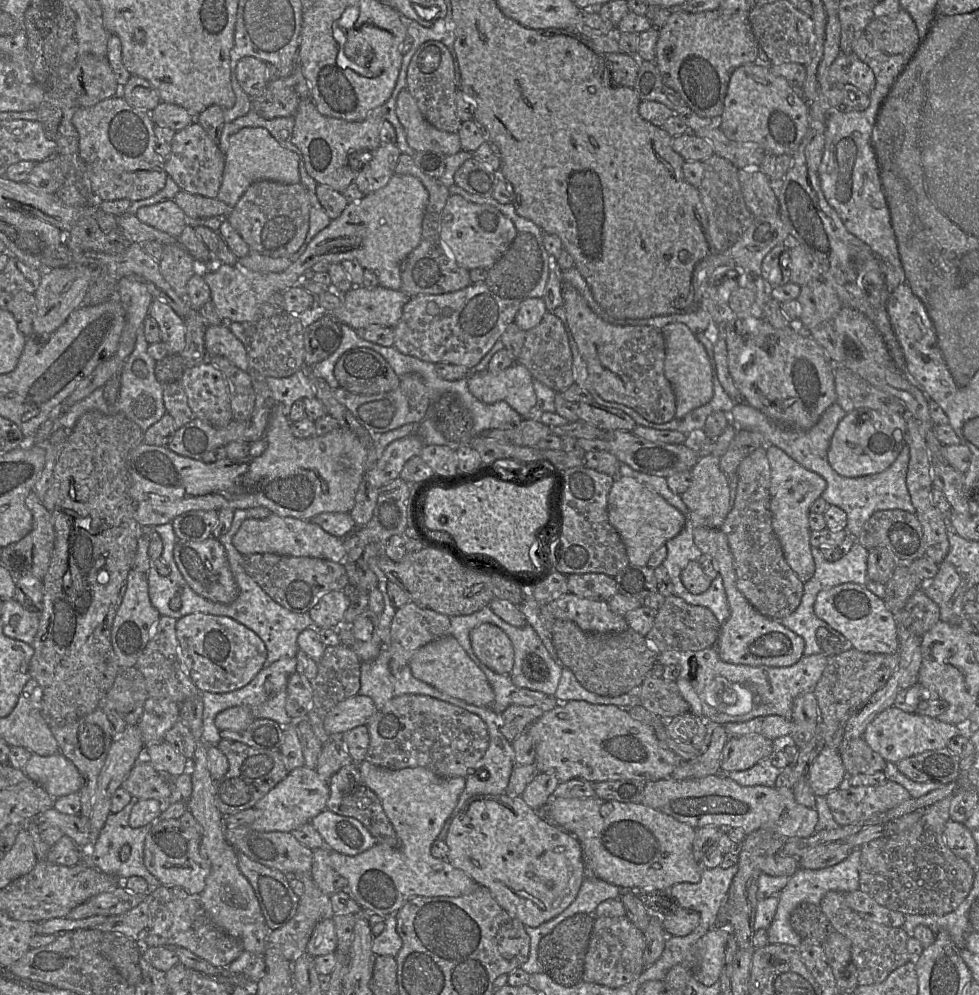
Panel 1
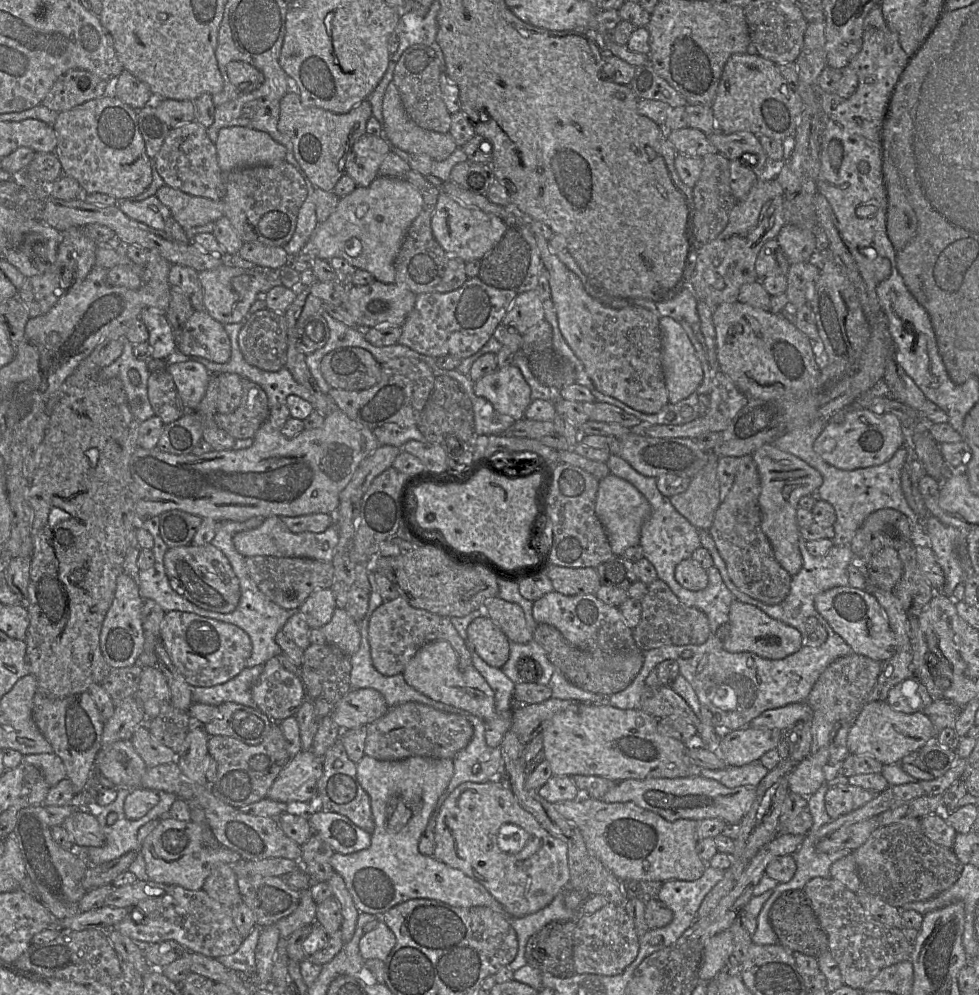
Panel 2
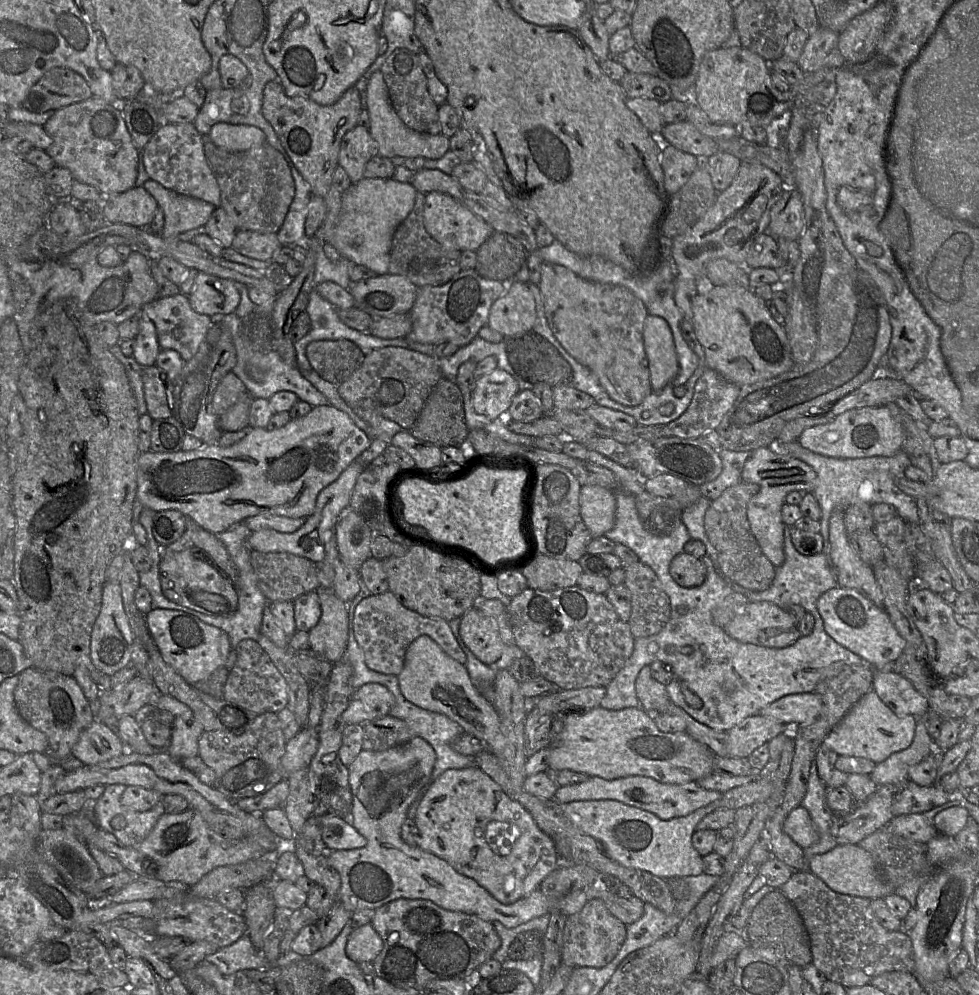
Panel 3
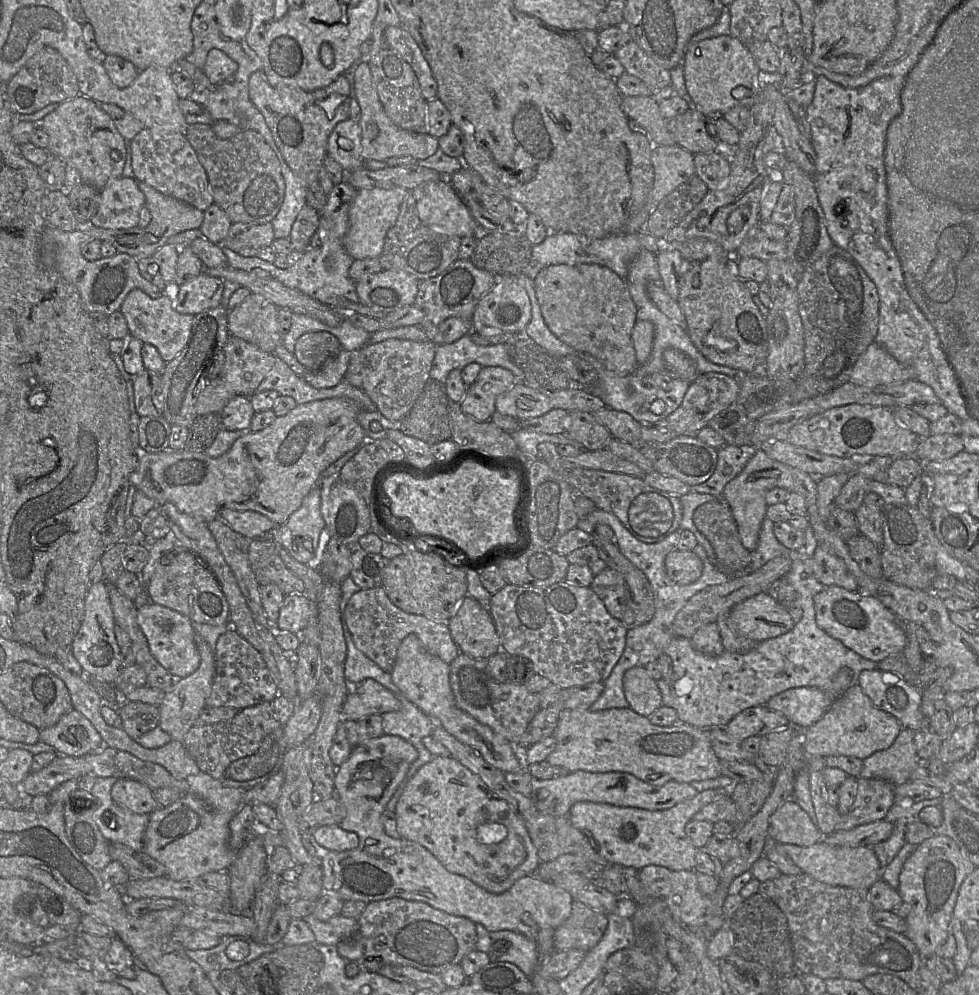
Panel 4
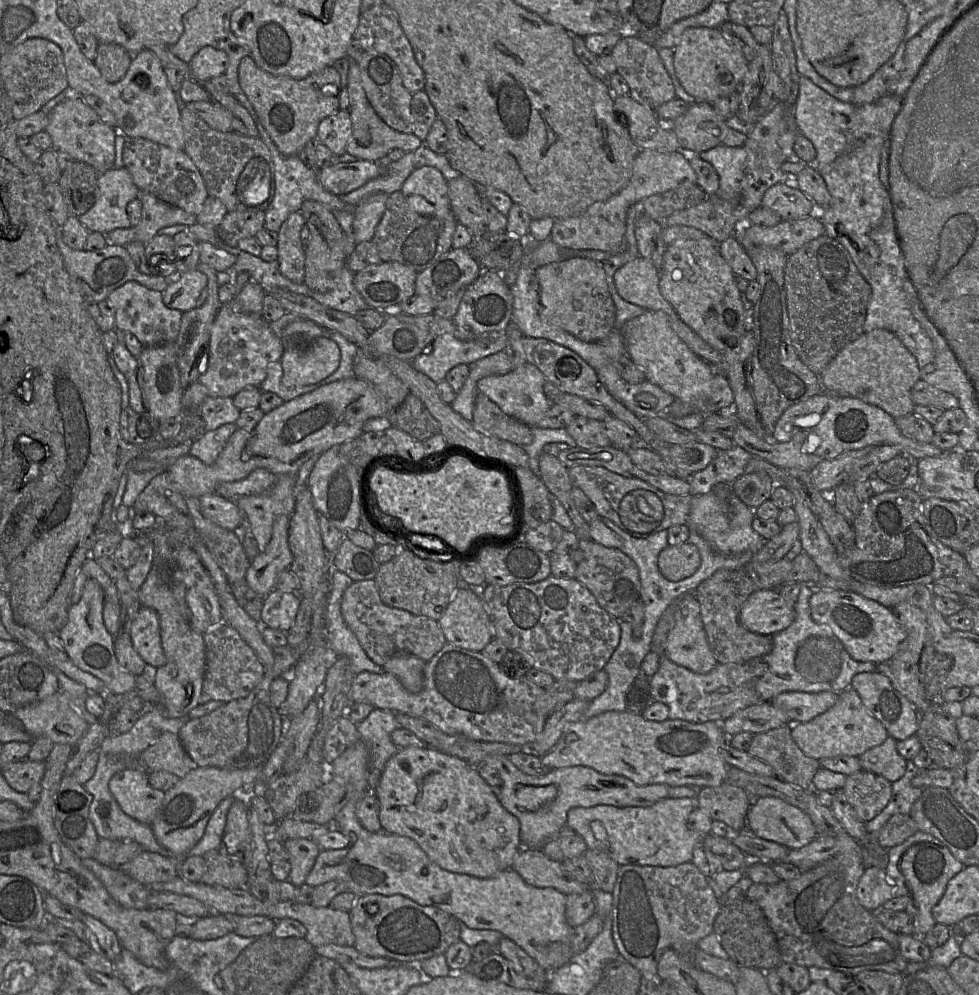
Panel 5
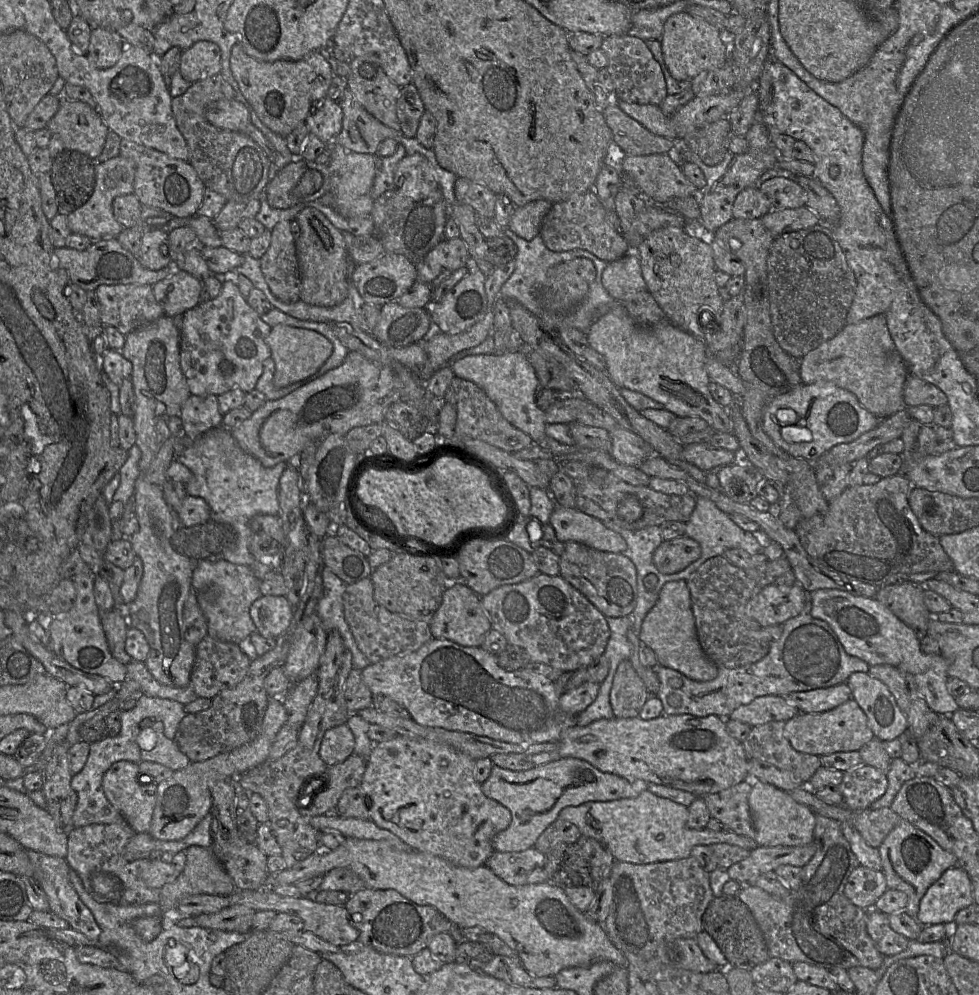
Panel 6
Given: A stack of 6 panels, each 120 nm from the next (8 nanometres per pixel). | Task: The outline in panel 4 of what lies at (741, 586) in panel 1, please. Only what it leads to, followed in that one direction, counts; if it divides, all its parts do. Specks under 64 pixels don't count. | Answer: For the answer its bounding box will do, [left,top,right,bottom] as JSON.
[693,495,752,571]

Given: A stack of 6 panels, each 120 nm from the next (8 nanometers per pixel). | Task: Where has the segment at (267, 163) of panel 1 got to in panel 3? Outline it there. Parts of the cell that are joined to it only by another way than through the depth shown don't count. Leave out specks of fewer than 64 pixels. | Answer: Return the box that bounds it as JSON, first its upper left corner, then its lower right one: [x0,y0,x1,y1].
[209,122,267,152]

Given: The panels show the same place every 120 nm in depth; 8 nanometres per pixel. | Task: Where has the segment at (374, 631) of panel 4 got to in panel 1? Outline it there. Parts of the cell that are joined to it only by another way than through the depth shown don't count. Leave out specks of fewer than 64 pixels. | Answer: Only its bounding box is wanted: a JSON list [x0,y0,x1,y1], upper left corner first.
[386,602,449,673]

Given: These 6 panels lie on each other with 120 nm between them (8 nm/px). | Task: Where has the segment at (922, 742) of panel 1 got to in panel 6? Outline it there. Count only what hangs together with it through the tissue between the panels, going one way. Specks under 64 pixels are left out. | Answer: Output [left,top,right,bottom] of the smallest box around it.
[783,698,875,757]

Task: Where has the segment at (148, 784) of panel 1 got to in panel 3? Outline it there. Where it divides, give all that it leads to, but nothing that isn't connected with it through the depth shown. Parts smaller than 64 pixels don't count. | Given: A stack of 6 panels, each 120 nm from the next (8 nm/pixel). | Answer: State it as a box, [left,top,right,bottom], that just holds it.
[72,719,127,765]

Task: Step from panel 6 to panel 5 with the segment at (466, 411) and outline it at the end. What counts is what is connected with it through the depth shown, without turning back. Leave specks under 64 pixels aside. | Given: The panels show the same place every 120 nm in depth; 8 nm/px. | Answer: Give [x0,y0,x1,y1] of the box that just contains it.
[471,393,533,447]

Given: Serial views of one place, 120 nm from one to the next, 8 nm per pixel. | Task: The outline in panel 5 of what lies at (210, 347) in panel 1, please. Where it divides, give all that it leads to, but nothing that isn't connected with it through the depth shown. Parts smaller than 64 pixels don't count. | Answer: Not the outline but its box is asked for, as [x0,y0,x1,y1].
[106,281,183,347]

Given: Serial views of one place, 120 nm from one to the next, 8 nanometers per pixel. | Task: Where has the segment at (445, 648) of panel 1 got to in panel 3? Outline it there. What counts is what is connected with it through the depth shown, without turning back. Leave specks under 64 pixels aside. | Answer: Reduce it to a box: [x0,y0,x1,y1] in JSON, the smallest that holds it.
[397,636,505,757]

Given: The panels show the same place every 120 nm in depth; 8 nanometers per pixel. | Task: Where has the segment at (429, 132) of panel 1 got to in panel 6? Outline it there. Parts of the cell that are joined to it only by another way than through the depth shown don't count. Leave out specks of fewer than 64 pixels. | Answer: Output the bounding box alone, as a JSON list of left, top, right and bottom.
[335,86,404,155]

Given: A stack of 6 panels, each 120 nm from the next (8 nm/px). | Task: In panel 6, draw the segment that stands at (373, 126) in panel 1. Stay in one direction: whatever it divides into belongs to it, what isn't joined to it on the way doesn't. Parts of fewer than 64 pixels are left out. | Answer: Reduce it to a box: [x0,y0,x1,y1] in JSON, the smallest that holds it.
[230,43,348,307]

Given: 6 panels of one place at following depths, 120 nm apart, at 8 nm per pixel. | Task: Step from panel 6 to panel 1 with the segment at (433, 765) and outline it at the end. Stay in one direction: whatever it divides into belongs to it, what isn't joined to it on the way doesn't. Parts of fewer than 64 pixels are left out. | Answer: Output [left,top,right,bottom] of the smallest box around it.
[445,793,587,927]

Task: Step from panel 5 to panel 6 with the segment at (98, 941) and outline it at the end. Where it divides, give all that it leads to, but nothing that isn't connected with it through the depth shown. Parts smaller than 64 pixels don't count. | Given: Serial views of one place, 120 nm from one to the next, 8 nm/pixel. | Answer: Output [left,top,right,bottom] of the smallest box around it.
[28,849,101,941]

